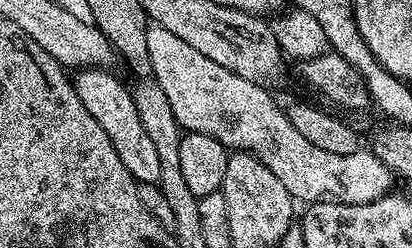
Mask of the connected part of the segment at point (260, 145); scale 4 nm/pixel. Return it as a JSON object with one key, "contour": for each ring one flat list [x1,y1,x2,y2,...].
{"contour":[[153,24,146,35,146,51,152,64,152,76,156,78,158,87,166,91,166,99,170,99,170,107,174,111,181,130,190,133,208,133,218,139,229,150,244,150,255,154,260,161,282,179,286,191,297,202,315,203,321,199,345,201,347,205,361,205,393,192,392,177,394,171,382,159,378,159,367,148,362,147,350,155,334,155,331,151,322,151,322,147,314,147,306,135,301,135,294,127,291,116,276,106,269,90,263,85,255,85,250,79,242,79,242,75,234,75,234,71,226,71,226,67,218,67,214,59,206,59,202,51,194,51,190,43,178,39,170,31,160,25]]}

